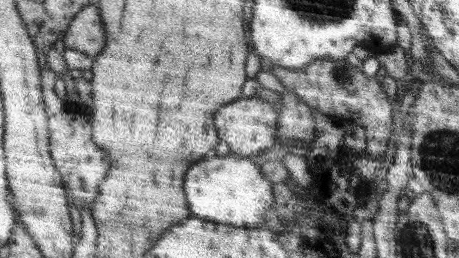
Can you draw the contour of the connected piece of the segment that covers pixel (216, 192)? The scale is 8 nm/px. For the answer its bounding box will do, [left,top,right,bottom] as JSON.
[188,154,272,229]

